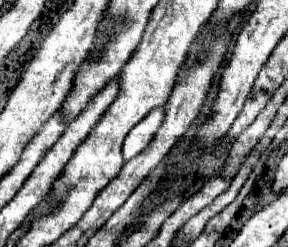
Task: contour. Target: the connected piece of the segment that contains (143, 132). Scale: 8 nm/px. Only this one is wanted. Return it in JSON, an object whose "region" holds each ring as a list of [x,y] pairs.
{"region":[[[156,108],[128,132],[128,136],[124,140],[124,150],[122,150],[124,160],[130,160],[130,158],[138,156],[148,146],[148,142],[152,140],[152,136],[160,128],[162,120],[164,120],[164,108]]]}

